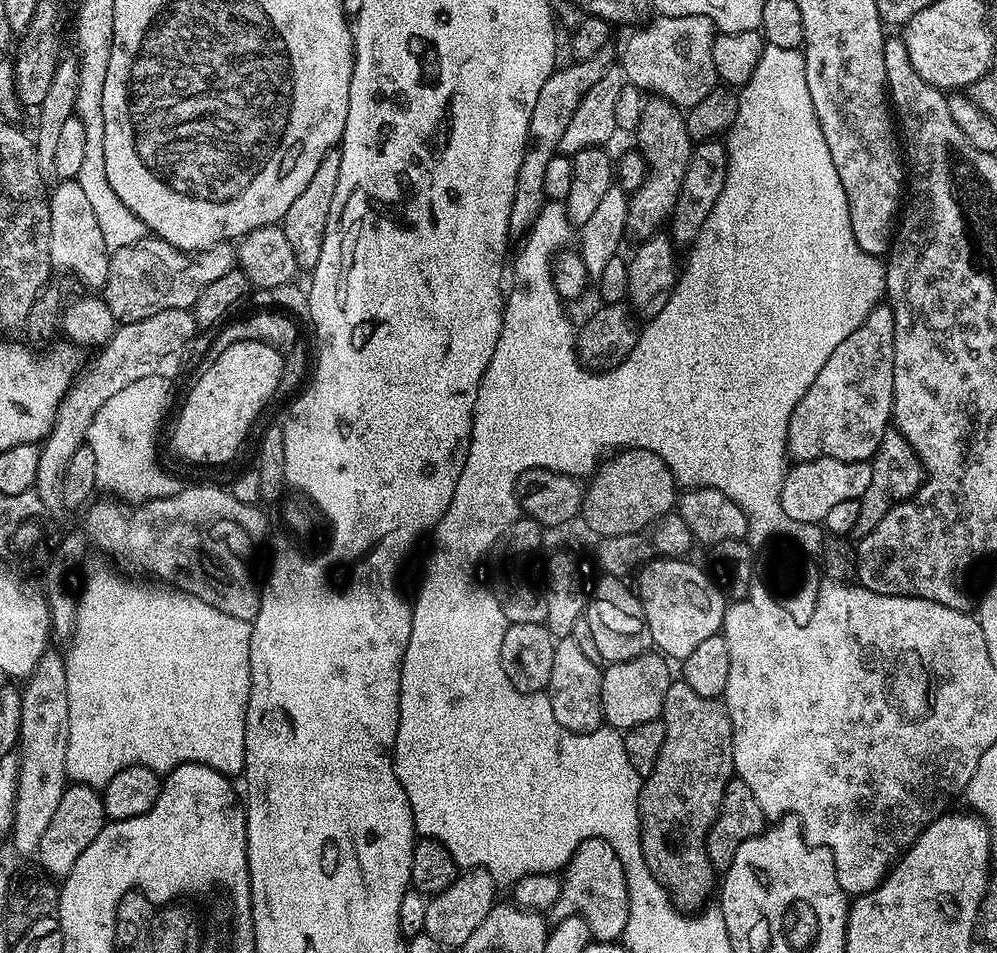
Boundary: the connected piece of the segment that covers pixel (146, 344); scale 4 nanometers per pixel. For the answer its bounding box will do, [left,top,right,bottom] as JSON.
[36,308,198,520]

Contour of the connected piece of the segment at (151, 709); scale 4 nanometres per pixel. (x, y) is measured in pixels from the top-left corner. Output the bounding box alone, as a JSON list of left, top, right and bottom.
[64,568,252,790]

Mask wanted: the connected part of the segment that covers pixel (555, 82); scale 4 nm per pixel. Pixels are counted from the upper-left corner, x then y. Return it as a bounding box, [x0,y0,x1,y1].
[508,47,613,238]

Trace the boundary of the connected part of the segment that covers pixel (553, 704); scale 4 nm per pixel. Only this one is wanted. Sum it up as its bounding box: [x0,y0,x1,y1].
[546,637,604,735]

